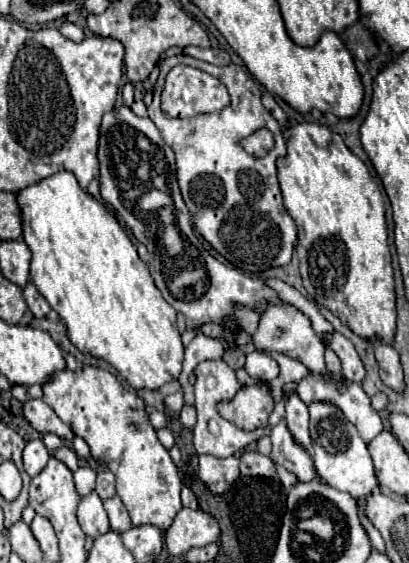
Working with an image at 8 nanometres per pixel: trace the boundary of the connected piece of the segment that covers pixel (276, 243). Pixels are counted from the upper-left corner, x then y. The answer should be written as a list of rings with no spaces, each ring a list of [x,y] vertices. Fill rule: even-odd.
[[[180,54],[164,60],[158,82],[154,86],[154,100],[148,106],[152,122],[158,126],[166,144],[176,154],[178,184],[184,202],[194,218],[196,230],[230,264],[250,274],[260,274],[272,266],[288,264],[296,242],[296,224],[278,200],[282,198],[282,192],[276,178],[276,158],[282,158],[286,154],[284,136],[280,124],[268,114],[260,98],[260,86],[244,68],[236,64],[220,68]],[[176,64],[188,64],[208,72],[210,76],[216,76],[230,92],[230,106],[214,114],[200,114],[196,118],[172,120],[164,116],[160,110],[160,92],[166,74]],[[258,128],[268,128],[276,140],[274,150],[268,152],[264,158],[252,158],[240,146],[240,140],[256,132]]]

